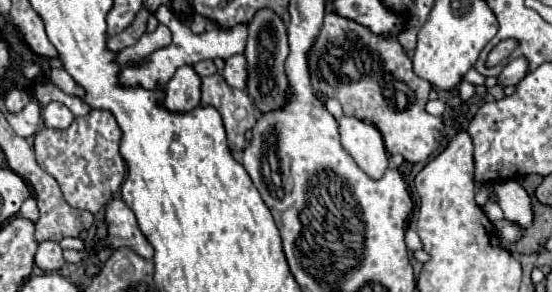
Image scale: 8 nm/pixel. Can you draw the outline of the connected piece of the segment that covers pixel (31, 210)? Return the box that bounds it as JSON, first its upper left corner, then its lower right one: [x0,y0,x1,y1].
[20,197,38,221]

